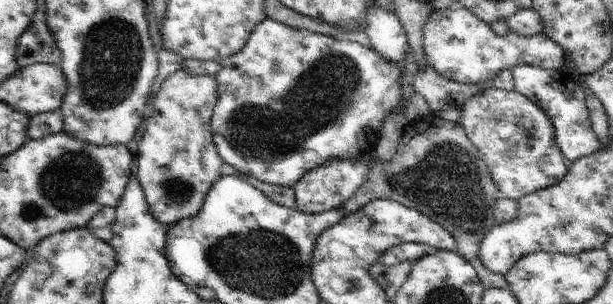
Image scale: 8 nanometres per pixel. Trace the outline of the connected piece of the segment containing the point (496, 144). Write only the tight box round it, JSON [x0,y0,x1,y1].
[458,89,568,201]

